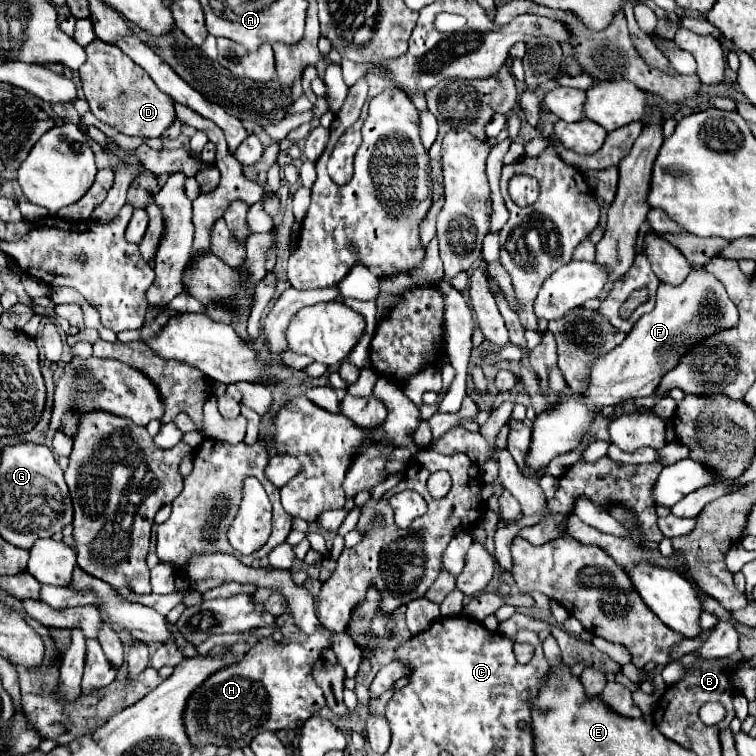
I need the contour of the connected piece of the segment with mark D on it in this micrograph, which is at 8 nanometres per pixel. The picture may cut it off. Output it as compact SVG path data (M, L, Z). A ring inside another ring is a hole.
M95 38L85 46L87 62L79 68L81 84L91 112L111 128L127 136L149 136L157 138L177 120L175 102L171 96L161 92L157 84L139 68L127 54L123 54L115 44L107 44Z

